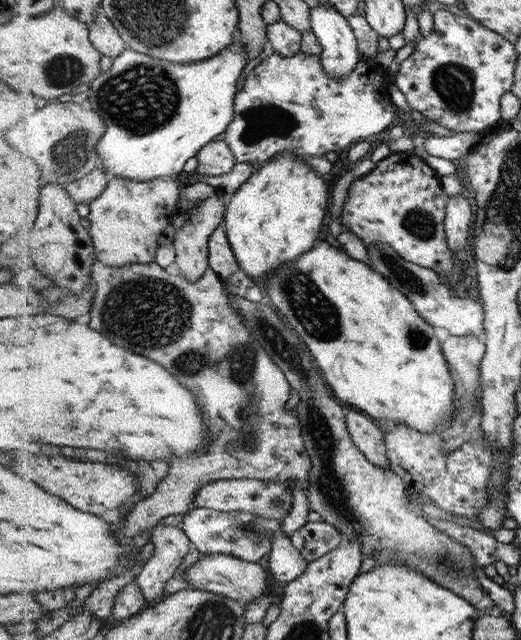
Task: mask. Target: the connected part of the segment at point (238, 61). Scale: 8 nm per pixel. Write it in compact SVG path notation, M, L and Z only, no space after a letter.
M239 31L236 41L221 55L215 55L199 63L173 63L151 57L137 49L128 48L121 57L114 59L108 71L97 78L89 90L88 103L104 117L109 130L99 142L101 166L109 177L121 177L135 182L151 182L160 178L178 177L187 161L198 157L199 152L215 141L235 121L237 113L237 82L249 62L249 51L243 45L243 33Z

